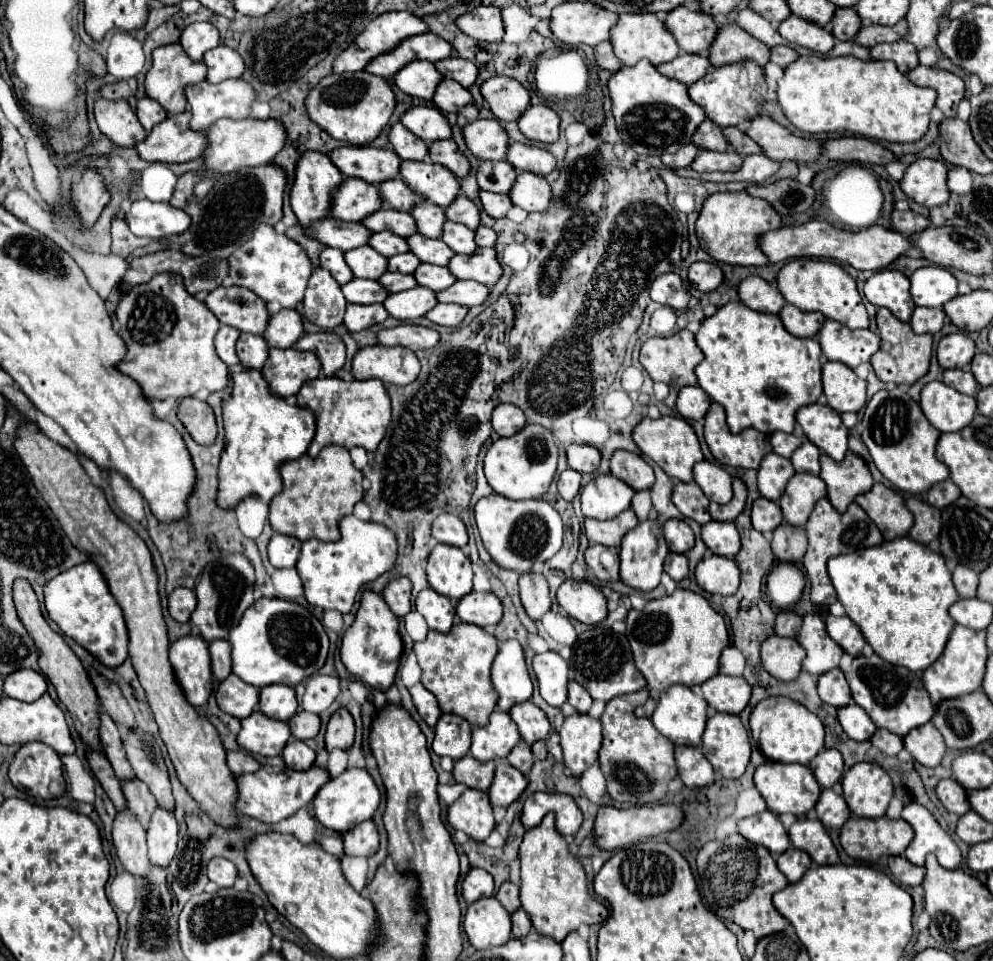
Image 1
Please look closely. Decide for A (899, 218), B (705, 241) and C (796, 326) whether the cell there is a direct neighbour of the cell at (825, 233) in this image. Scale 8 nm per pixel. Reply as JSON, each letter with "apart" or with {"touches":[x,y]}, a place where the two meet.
{"A":{"touches":[900,232]},"B":{"touches":[757,241]},"C":"apart"}

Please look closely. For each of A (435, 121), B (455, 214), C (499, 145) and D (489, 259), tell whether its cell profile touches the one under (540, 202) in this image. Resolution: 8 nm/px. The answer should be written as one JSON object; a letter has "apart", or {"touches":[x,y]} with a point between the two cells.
{"A":"apart","B":"apart","C":"apart","D":"apart"}

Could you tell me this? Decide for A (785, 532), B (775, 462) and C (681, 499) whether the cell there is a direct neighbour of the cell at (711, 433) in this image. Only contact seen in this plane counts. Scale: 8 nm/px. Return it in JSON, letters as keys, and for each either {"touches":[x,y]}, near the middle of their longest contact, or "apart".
{"A":"apart","B":{"touches":[762,459]},"C":"apart"}

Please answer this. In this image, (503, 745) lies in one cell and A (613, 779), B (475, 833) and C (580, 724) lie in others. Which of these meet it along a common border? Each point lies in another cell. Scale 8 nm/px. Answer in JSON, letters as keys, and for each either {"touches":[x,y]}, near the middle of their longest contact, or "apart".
{"A":"apart","B":"apart","C":"apart"}

